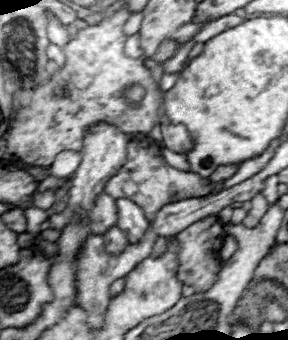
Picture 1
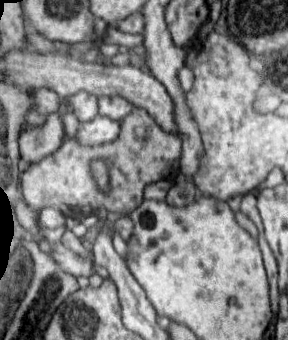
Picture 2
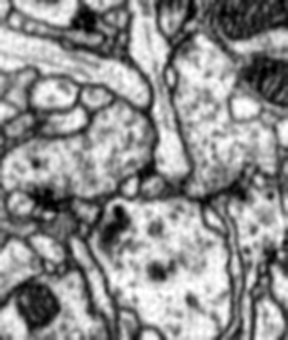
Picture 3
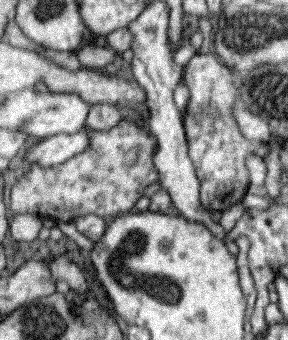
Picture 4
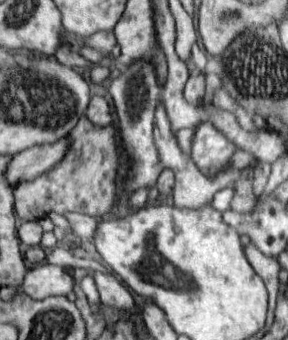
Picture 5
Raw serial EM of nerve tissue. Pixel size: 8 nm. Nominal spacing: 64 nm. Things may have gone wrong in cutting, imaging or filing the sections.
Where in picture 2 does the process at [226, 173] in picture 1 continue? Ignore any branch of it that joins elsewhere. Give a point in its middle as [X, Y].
[124, 226]

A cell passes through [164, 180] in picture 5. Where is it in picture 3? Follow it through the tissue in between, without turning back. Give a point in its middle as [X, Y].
[152, 186]

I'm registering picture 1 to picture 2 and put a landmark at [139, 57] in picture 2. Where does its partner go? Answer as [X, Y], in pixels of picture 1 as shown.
[52, 210]

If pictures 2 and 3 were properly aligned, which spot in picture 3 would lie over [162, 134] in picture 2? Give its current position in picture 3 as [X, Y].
[142, 129]

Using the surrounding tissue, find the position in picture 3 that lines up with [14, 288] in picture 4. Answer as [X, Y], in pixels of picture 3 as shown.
[2, 267]

